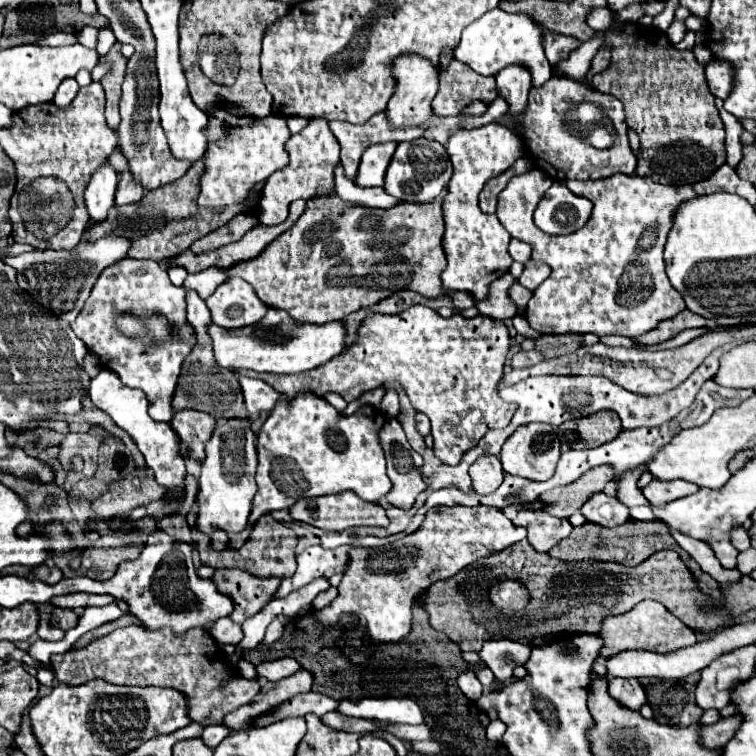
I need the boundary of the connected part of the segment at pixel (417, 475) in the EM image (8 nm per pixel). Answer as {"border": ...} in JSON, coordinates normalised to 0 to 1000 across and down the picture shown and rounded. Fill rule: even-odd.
{"border":[[[515,554],[509,560],[504,586],[512,607],[512,628],[520,639],[520,649],[512,655],[512,663],[528,673],[544,673],[552,655],[565,647],[557,628],[560,604],[544,594],[525,554]]]}

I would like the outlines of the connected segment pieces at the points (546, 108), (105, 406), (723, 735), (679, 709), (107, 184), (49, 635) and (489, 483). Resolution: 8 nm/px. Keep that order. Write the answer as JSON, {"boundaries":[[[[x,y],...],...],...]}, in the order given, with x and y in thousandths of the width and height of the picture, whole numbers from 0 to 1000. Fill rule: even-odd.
{"boundaries":[[[[731,102],[718,115],[700,120],[700,139],[689,155],[689,181],[716,226],[729,231],[731,239],[753,239],[753,237],[798,237],[813,229],[839,229],[843,210],[829,187],[829,163],[824,152],[824,139],[819,131],[798,126],[792,120],[779,118],[771,110],[761,110],[758,104]],[[769,134],[787,136],[798,142],[813,168],[813,192],[804,197],[787,197],[776,187],[761,181],[747,165],[747,149],[761,144]]],[[[134,488],[131,496],[126,501],[120,501],[118,525],[120,525],[126,538],[139,544],[152,557],[152,562],[157,562],[163,570],[171,573],[171,578],[179,583],[179,589],[189,599],[194,618],[205,626],[208,639],[221,647],[214,663],[218,667],[237,663],[235,676],[243,660],[243,636],[247,623],[245,623],[245,604],[239,602],[239,586],[237,586],[231,570],[224,565],[224,560],[202,557],[194,549],[194,528],[189,522],[189,517],[173,515],[173,512],[163,512],[163,507],[157,507],[157,499],[147,496],[147,491],[136,491]],[[231,646],[237,647],[237,652],[226,657],[228,648]]],[[[978,948],[951,951],[943,959],[925,962],[925,983],[930,983],[933,991],[956,991],[975,964],[978,964]]],[[[925,890],[903,901],[853,901],[856,927],[864,938],[864,951],[874,959],[911,962],[925,954],[930,940],[922,935],[917,914]]],[[[139,216],[126,226],[120,242],[112,250],[112,274],[118,282],[118,298],[136,295],[142,290],[142,279],[152,271],[152,250],[155,250],[155,229]]],[[[54,811],[54,821],[52,821],[52,832],[49,832],[49,840],[57,845],[57,848],[78,848],[83,845],[83,835],[73,832],[73,829],[62,829],[62,819],[65,819],[65,811]]],[[[642,602],[623,615],[620,628],[626,634],[626,649],[628,652],[649,655],[665,636],[663,610],[655,602]]]]}

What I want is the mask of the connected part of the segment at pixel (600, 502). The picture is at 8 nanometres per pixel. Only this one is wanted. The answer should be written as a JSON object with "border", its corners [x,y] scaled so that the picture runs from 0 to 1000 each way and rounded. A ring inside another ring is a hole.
{"border":[[[800,652],[784,655],[771,671],[769,671],[771,684],[779,692],[795,694],[795,697],[816,697],[832,689],[832,673],[816,660],[816,657],[806,657]]]}

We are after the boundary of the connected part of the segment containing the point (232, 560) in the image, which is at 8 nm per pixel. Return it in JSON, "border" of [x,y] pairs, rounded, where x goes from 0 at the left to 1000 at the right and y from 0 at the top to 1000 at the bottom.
{"border":[[[258,671],[253,673],[253,679],[247,681],[253,705],[261,716],[261,729],[266,734],[266,745],[276,747],[282,753],[321,753],[332,761],[340,763],[369,763],[377,766],[380,761],[385,761],[385,755],[390,755],[390,724],[393,724],[393,710],[388,705],[385,697],[380,697],[377,692],[364,689],[358,681],[348,681],[348,687],[343,687],[335,697],[335,708],[332,713],[316,726],[298,726],[298,729],[282,729],[276,724],[276,710],[269,708],[263,700],[258,700]]]}

